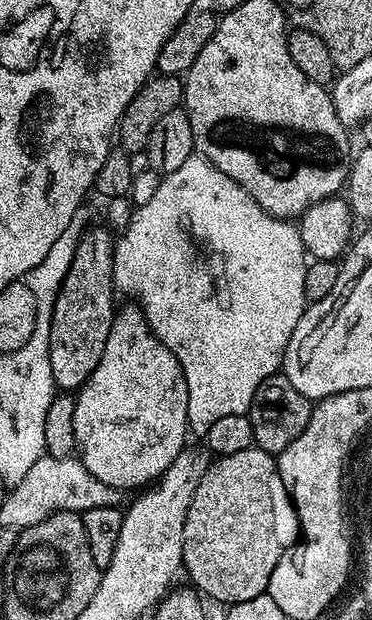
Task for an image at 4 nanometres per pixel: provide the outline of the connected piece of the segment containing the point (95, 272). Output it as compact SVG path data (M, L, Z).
M105 224L87 228L74 256L68 275L62 280L50 320L48 359L52 359L52 379L62 391L77 391L96 371L108 331L112 331L116 304L114 287L114 243Z

